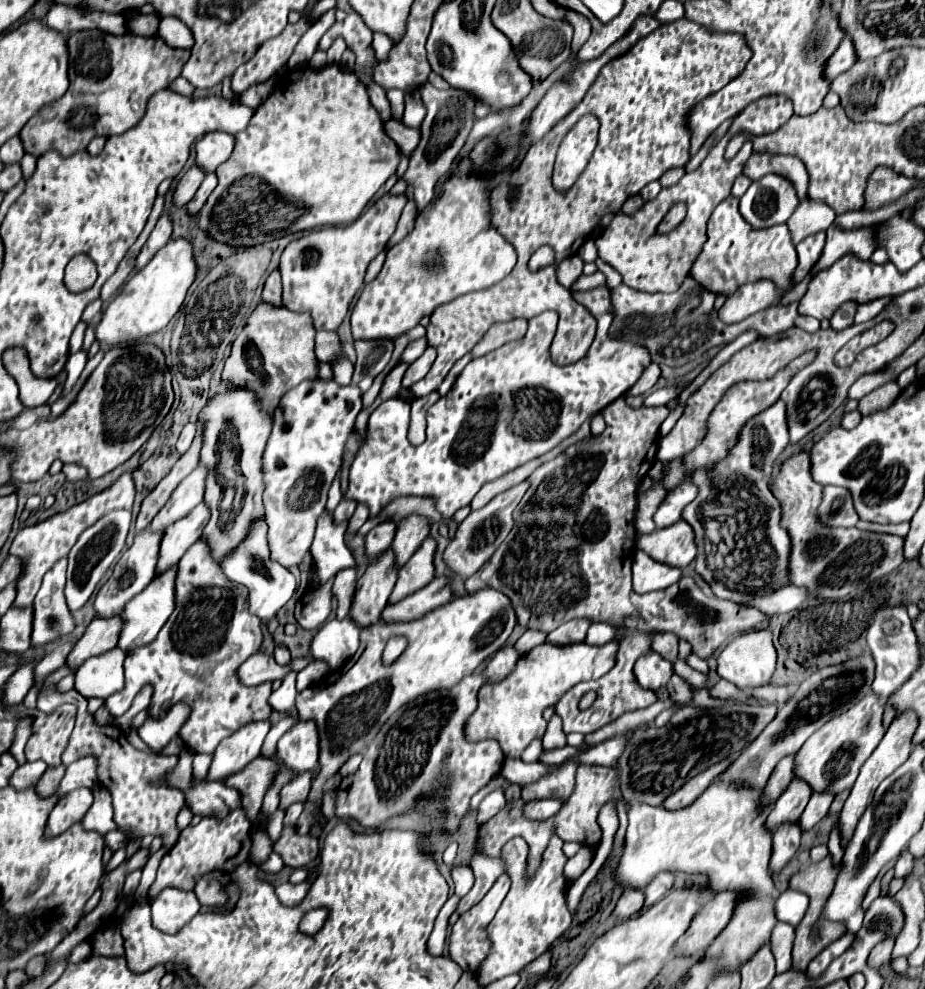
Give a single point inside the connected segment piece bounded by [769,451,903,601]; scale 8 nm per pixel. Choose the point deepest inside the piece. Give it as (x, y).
(832, 563)

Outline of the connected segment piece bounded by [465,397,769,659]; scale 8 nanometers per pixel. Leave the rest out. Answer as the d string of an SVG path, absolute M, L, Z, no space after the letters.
M619 397L611 405L607 405L601 415L607 423L607 429L601 435L571 445L553 461L533 471L533 475L529 477L531 487L513 513L513 531L483 565L483 569L479 569L471 579L465 581L465 589L469 593L479 591L481 587L499 589L511 599L517 613L517 623L525 629L549 633L567 621L589 619L591 623L607 623L611 627L625 627L627 631L669 631L677 637L687 639L699 659L711 657L725 641L733 639L737 633L765 625L769 617L763 617L763 613L759 613L757 609L743 605L739 607L737 603L719 601L717 597L705 597L695 585L693 577L681 577L675 585L647 595L639 595L631 589L631 563L637 551L637 529L633 523L637 509L637 487L655 463L659 425L669 415L669 409L665 405L633 409L625 403L623 397Z

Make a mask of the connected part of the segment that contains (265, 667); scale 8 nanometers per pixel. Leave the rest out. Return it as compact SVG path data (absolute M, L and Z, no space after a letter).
M255 653L255 657L249 657L239 667L239 679L247 687L255 687L255 685L261 685L261 683L267 683L267 681L283 681L289 671L299 673L311 661L315 661L315 659L313 657L301 657L301 659L293 659L289 665L277 665L271 655Z

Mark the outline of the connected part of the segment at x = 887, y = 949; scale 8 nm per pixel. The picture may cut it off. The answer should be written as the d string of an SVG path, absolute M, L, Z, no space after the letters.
M885 937L879 945L873 947L871 955L869 955L869 965L879 969L881 965L885 965L887 961L891 961L891 951L893 951L893 943L895 939L893 937Z

